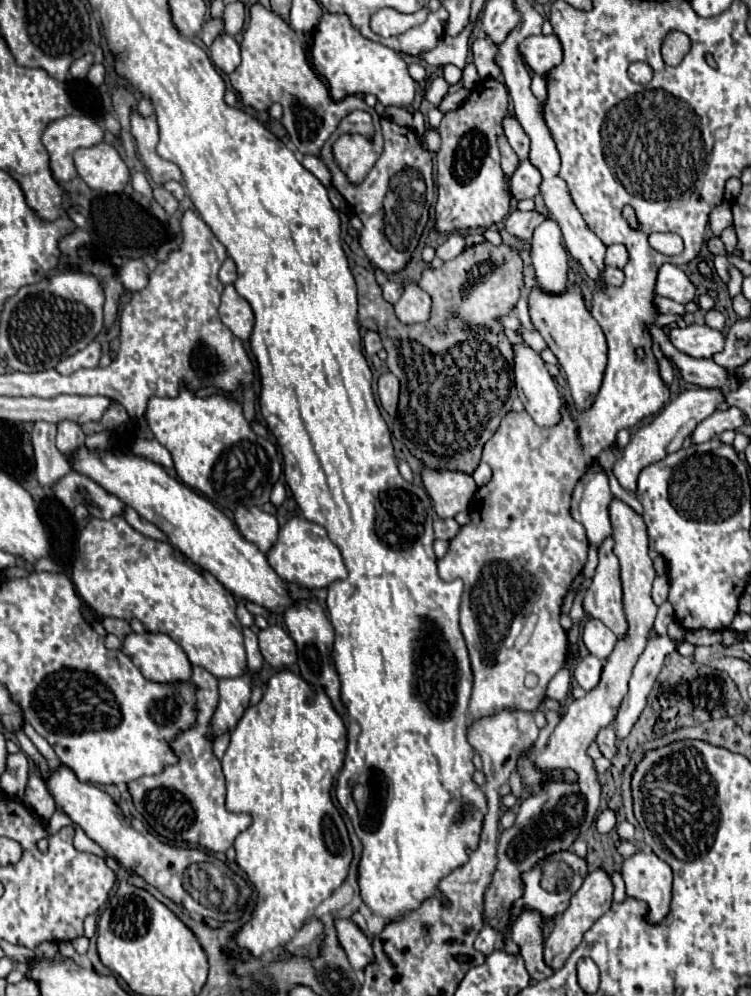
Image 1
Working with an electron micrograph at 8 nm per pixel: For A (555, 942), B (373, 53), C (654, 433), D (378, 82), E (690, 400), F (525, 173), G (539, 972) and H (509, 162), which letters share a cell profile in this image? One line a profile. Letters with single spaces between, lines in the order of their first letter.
A
B D
C E
F
G
H

